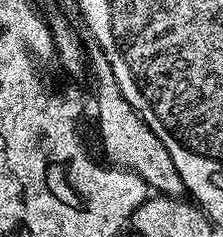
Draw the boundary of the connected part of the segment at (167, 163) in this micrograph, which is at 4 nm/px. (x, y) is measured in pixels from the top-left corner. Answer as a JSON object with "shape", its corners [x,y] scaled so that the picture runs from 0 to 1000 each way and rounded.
{"shape":[[[413,203],[399,224],[399,308],[426,338],[426,511],[444,523],[444,595],[480,641],[475,675],[502,700],[574,713],[655,772],[664,802],[740,831],[821,831],[830,802],[794,705],[776,705],[776,654],[740,637],[740,603],[686,570],[677,540],[632,502],[632,485],[587,447],[578,418],[543,401],[543,367],[489,283],[489,249],[457,207]]]}

